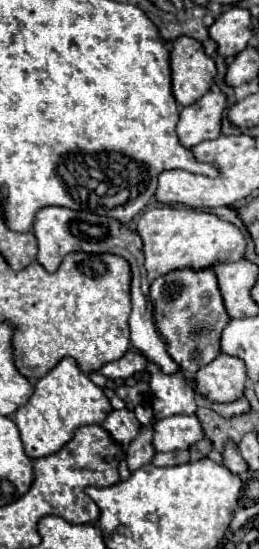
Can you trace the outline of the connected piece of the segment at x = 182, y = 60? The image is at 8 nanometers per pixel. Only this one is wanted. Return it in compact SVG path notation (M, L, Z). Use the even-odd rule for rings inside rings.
M178 37L170 51L170 69L172 69L172 93L178 105L186 107L194 101L198 101L212 85L216 75L214 61L204 53L202 45L190 37Z

